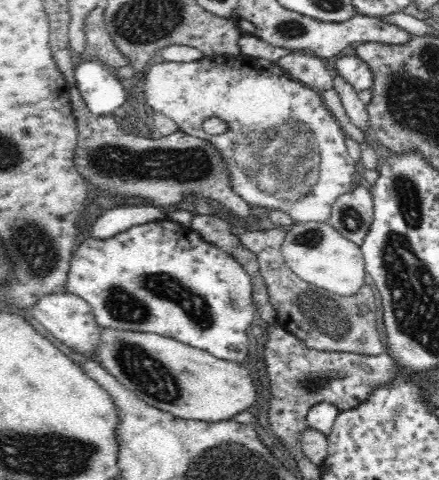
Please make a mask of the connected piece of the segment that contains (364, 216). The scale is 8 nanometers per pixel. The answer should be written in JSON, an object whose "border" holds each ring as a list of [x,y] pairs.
{"border":[[[363,185],[342,194],[333,203],[331,219],[327,223],[360,247],[373,221],[373,213],[371,190]]]}

